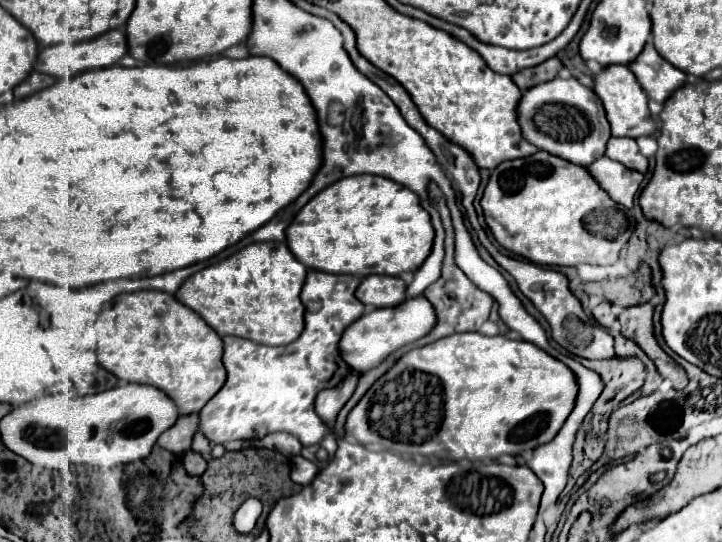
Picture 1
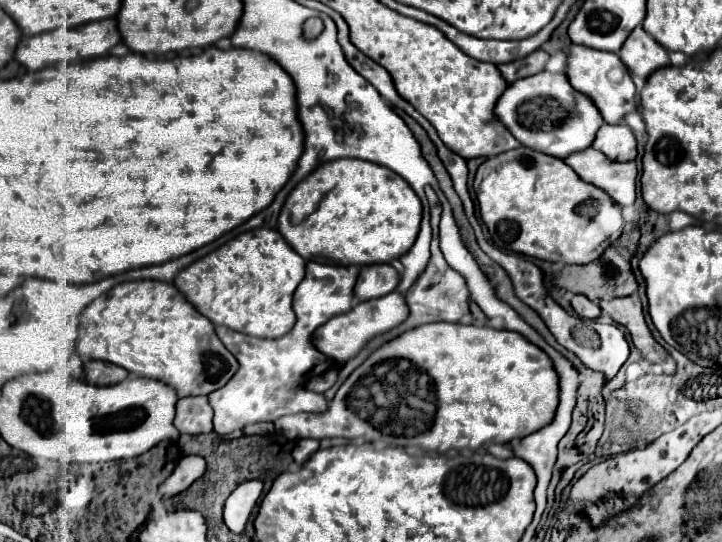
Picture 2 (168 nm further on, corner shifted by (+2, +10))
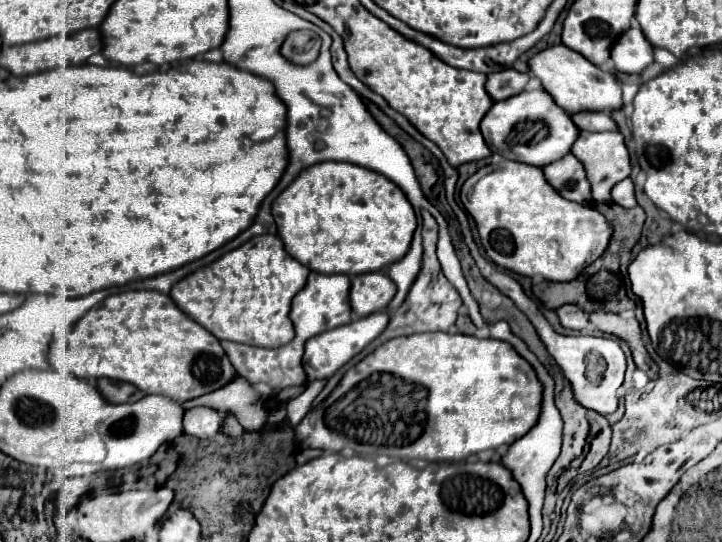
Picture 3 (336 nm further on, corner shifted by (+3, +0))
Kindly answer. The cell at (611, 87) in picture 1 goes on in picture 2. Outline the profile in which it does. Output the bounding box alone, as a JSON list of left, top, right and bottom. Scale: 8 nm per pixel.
[568,45,636,125]

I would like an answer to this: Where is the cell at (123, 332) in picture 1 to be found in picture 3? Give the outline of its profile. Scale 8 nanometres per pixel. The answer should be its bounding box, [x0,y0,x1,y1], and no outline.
[71,291,235,403]

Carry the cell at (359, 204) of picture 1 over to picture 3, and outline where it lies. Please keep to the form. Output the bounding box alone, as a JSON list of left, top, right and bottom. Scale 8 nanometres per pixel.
[271,161,417,275]

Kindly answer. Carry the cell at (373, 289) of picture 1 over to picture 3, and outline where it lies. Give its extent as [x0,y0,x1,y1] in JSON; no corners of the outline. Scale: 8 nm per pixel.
[351,273,397,317]

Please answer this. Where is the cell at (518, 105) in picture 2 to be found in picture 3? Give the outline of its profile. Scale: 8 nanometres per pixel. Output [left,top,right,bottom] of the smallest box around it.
[481,89,579,167]

